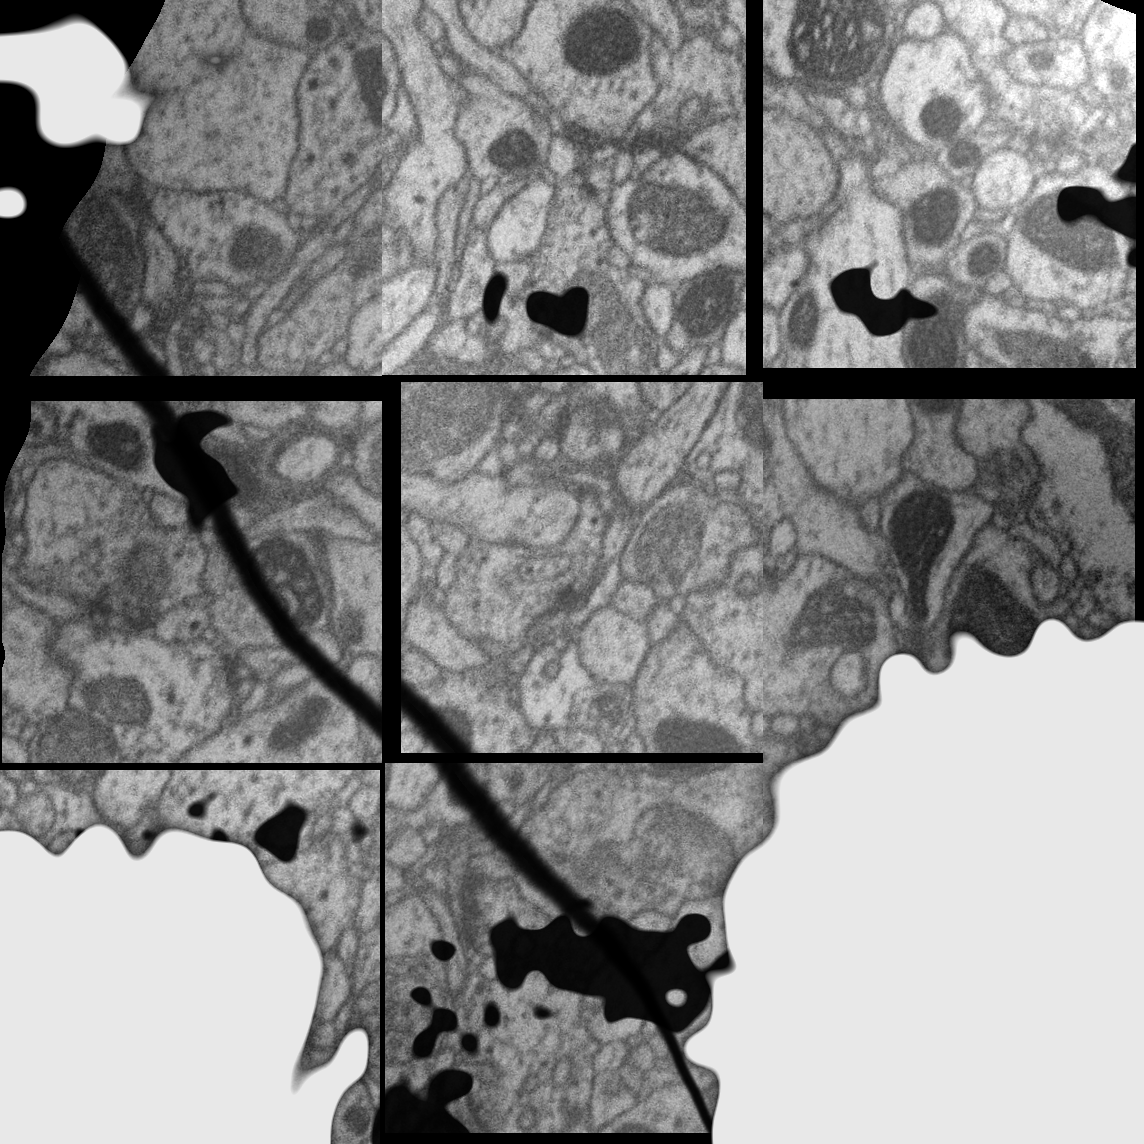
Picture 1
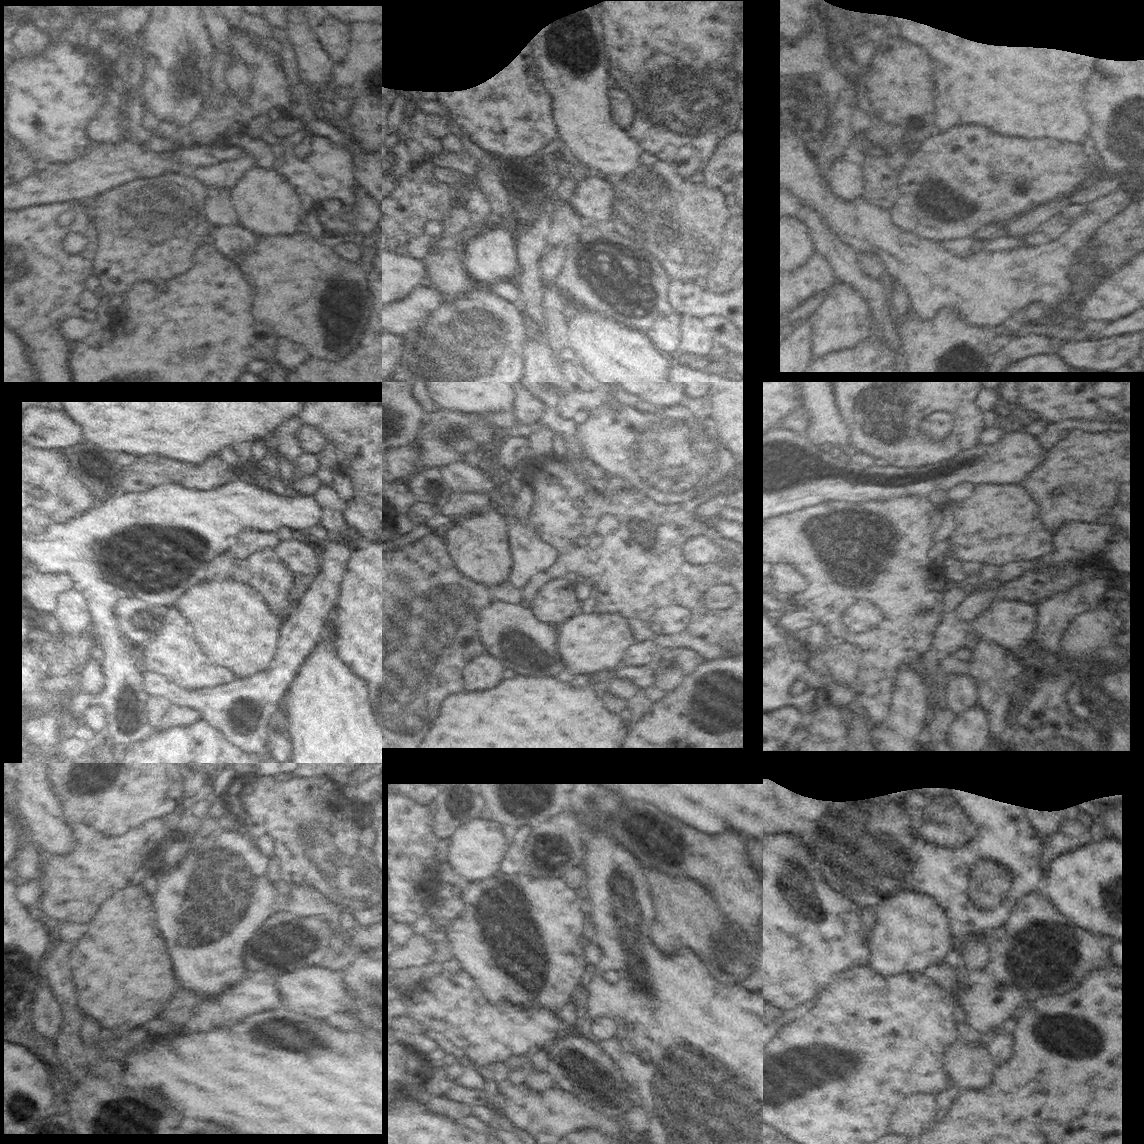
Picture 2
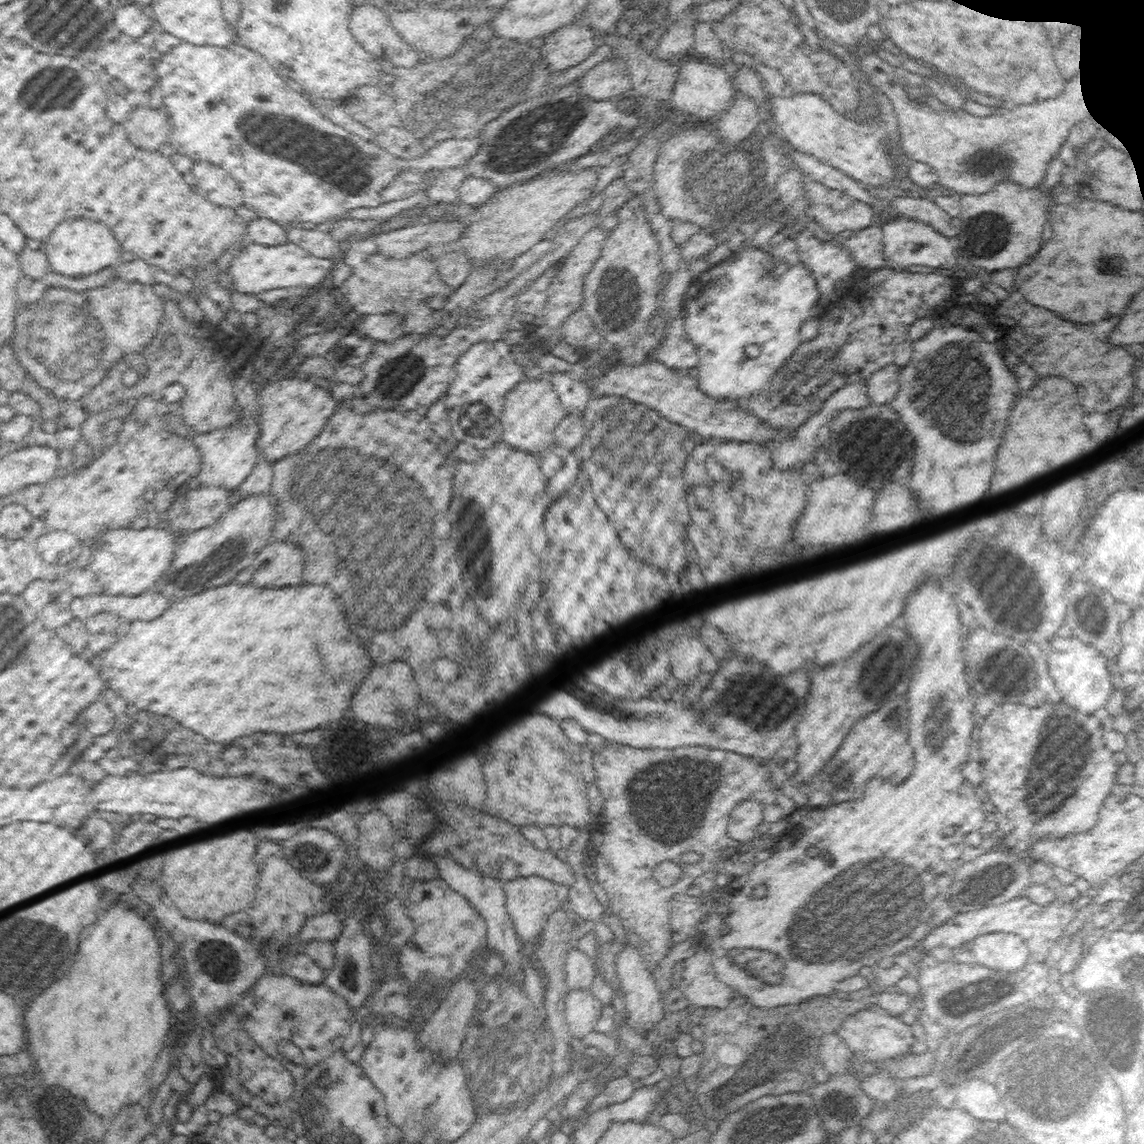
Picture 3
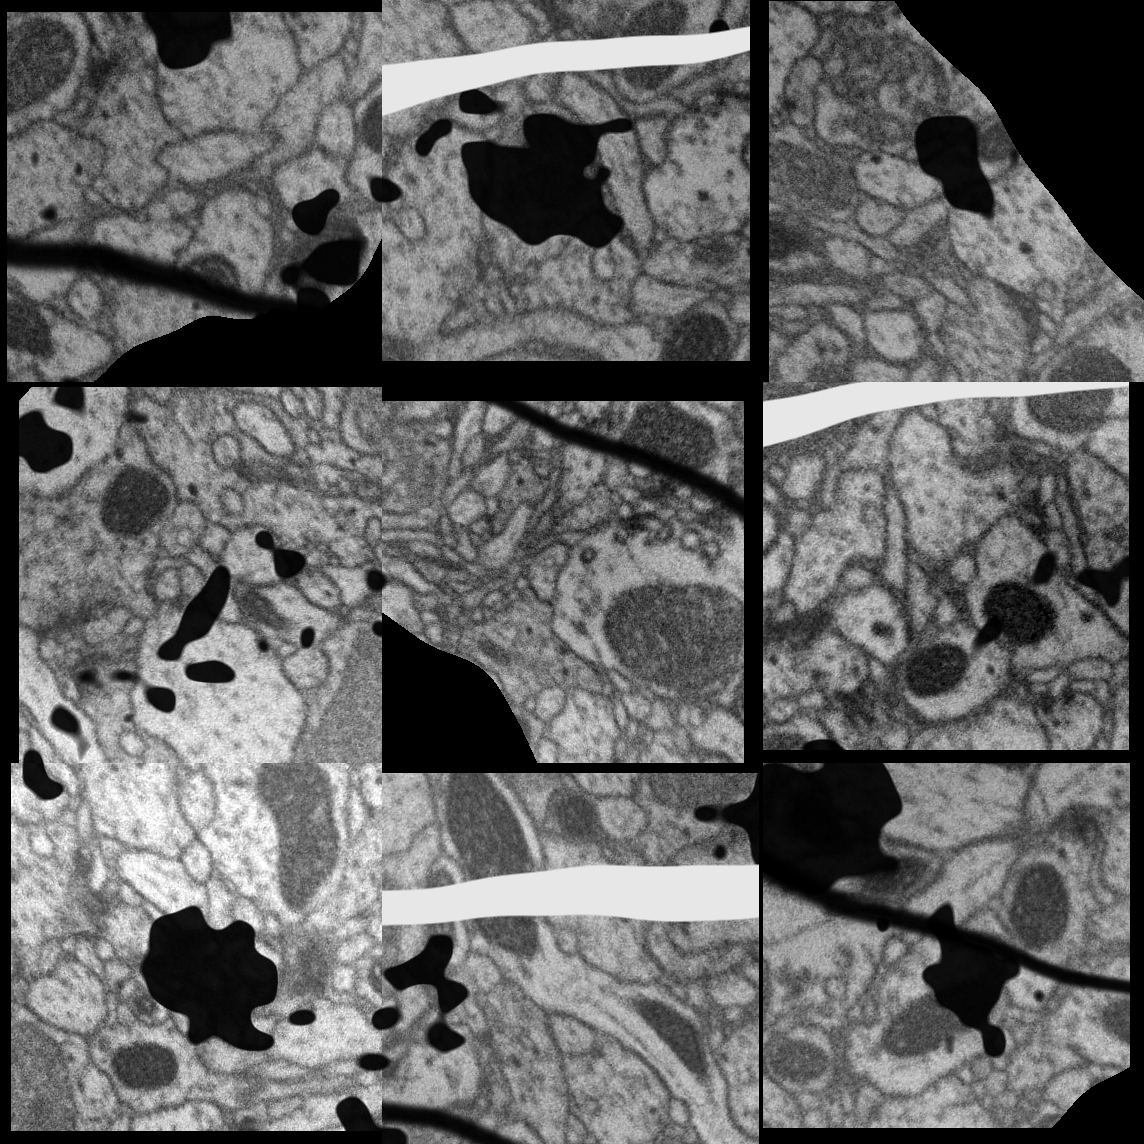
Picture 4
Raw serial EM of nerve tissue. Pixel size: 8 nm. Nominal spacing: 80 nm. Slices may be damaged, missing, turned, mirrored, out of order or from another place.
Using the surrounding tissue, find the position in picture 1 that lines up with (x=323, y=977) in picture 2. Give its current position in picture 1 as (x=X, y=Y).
(x=729, y=354)

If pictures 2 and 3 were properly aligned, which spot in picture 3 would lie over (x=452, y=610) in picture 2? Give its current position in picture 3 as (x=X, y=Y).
(x=321, y=482)

